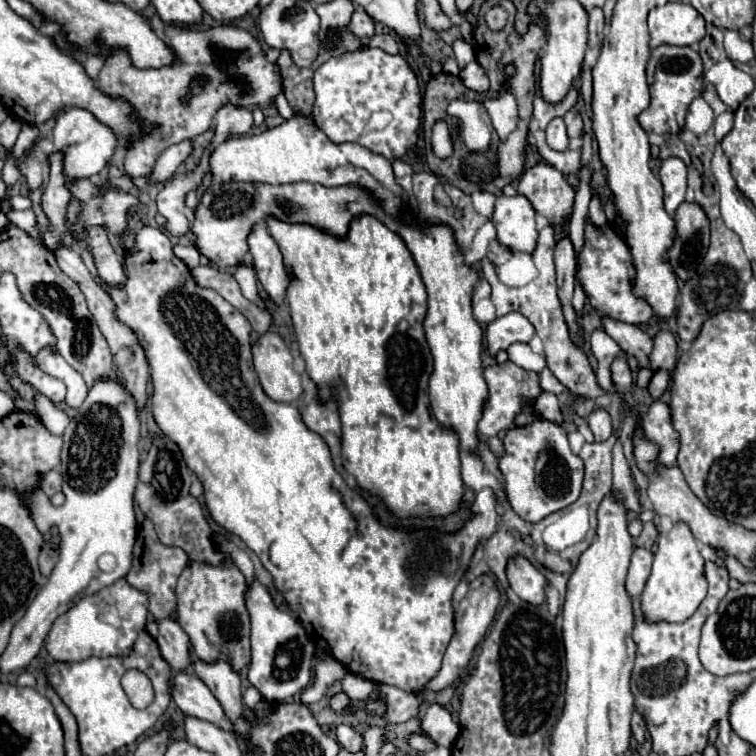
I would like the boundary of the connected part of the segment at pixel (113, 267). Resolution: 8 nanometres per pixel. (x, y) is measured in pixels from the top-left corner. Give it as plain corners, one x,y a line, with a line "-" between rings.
92,225
88,229
88,245
90,245
92,257
94,257
94,265
98,269
98,275
106,283
120,285
122,281
126,281
126,277
122,273
122,259
116,255
106,227

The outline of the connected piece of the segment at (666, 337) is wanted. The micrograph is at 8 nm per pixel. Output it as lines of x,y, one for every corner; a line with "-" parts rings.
658,331
658,335
654,337
654,349
650,353
650,367
654,371
658,369
666,369
672,371
676,365
676,353
678,353
678,341
676,335
672,331

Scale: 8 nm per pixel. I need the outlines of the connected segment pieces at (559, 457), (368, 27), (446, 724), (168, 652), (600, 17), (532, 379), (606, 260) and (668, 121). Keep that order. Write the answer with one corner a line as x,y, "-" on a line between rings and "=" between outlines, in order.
536,419
532,425
510,429
504,437
506,455
500,459
500,471
506,479
506,493
512,509
530,523
572,505
582,489
582,459
570,451
566,429
550,421
=
356,11
352,15
352,21
350,21
350,27
348,27
358,39
362,41
368,41
372,35
374,35
374,21
364,13
364,11
=
430,705
426,717
422,719
422,731
428,733
436,743
446,743
446,745
454,745
458,733
460,733
460,725
452,721
450,713
442,707
442,705
=
160,619
158,623
158,649
160,655
166,659
166,663
174,669
174,671
184,671
190,667
190,643
186,633
182,631
182,627
172,619
=
600,7
592,9
592,13
590,13
588,31
590,31
588,45
590,45
590,47
598,47
598,45
602,45
602,39
604,39
604,13
602,13
=
506,361
502,365
490,365
484,371
484,379
488,383
488,391
490,397
484,405
484,413
482,413
482,421
478,423
478,431
486,437
494,437
500,431
510,429
510,425
514,423
514,417
522,411
522,407
526,405
526,401
530,399
530,405
536,401
536,397
542,393
540,389
540,375
534,371
524,371
520,367
516,367
512,361
=
586,223
586,243
578,257
578,279
582,281
590,305
598,313
610,313
610,317
618,317
620,321
632,325
646,323
654,315
650,303
634,295
636,269
632,263
632,255
624,239
612,227
596,229
594,225
=
660,45
652,49
648,61
648,79
650,79
650,107
644,109
638,117
646,133
676,133
684,127
684,117
690,103
702,95
702,59
692,47
672,47

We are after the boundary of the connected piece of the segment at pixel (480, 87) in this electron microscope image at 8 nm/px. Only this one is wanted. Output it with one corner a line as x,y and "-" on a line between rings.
472,61
470,65
466,65
466,69
460,71
460,79
464,81
464,85
468,89
478,91
478,93
486,93
490,89
490,81
488,81
484,69
476,61

